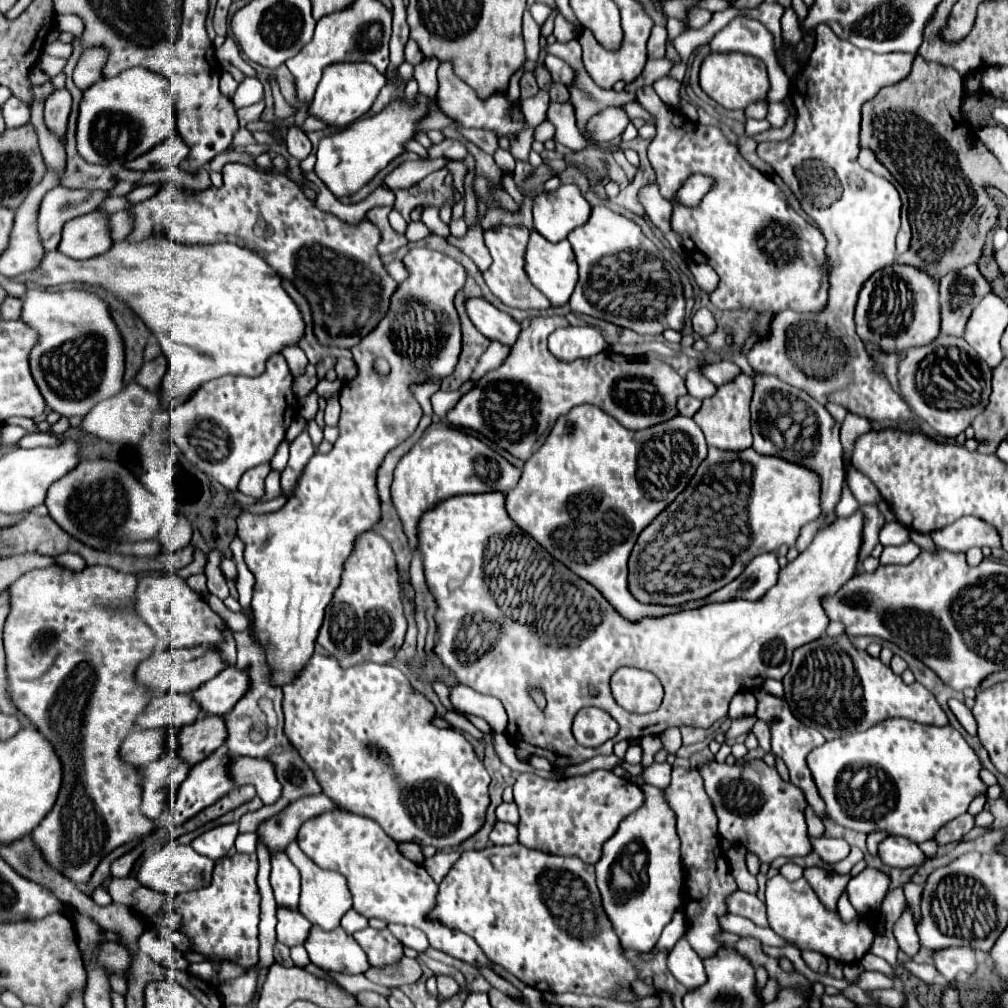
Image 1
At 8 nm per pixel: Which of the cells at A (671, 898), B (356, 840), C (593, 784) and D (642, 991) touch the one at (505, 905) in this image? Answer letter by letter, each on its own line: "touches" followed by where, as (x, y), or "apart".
A: touches (604, 909)
B: touches (457, 930)
C: touches (555, 853)
D: touches (633, 990)

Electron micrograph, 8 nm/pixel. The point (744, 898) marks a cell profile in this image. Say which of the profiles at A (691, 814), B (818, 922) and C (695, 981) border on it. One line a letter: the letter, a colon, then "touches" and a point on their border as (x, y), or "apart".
A: touches (726, 898)
B: touches (766, 914)
C: apart

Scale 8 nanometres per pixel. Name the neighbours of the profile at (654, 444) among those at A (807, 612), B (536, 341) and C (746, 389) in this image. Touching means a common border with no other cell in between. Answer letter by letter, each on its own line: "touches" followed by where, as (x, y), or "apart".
A: touches (536, 540)
B: touches (627, 427)
C: touches (700, 431)

